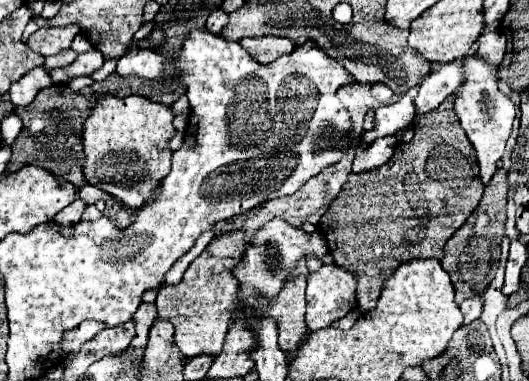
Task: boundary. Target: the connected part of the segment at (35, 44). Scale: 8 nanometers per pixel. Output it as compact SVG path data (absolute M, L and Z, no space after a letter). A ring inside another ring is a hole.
M71 24L65 28L41 28L29 38L29 48L43 54L43 56L53 56L59 54L61 50L69 48L75 34L79 34L79 26Z

